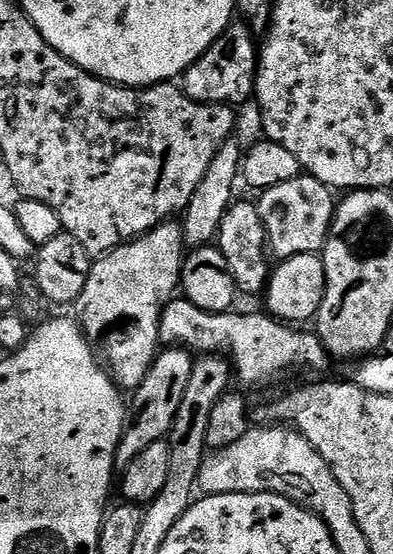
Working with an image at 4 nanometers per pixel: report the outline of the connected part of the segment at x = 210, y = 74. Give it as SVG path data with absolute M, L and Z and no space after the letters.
M232 22L224 32L189 66L181 77L183 93L202 104L240 106L255 94L255 72L259 69L257 40L250 28L242 22Z

